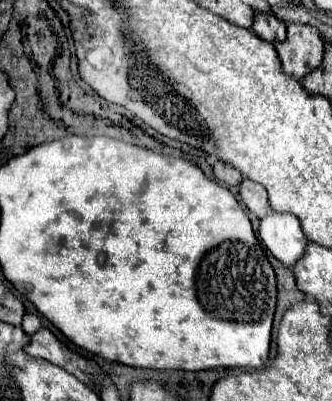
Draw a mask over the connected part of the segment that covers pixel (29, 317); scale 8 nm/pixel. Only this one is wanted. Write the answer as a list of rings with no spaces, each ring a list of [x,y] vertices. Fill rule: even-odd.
[[[25,314],[23,316],[23,324],[21,324],[21,328],[31,336],[31,334],[35,334],[37,330],[39,330],[39,326],[41,326],[41,320],[35,316],[35,314]]]

